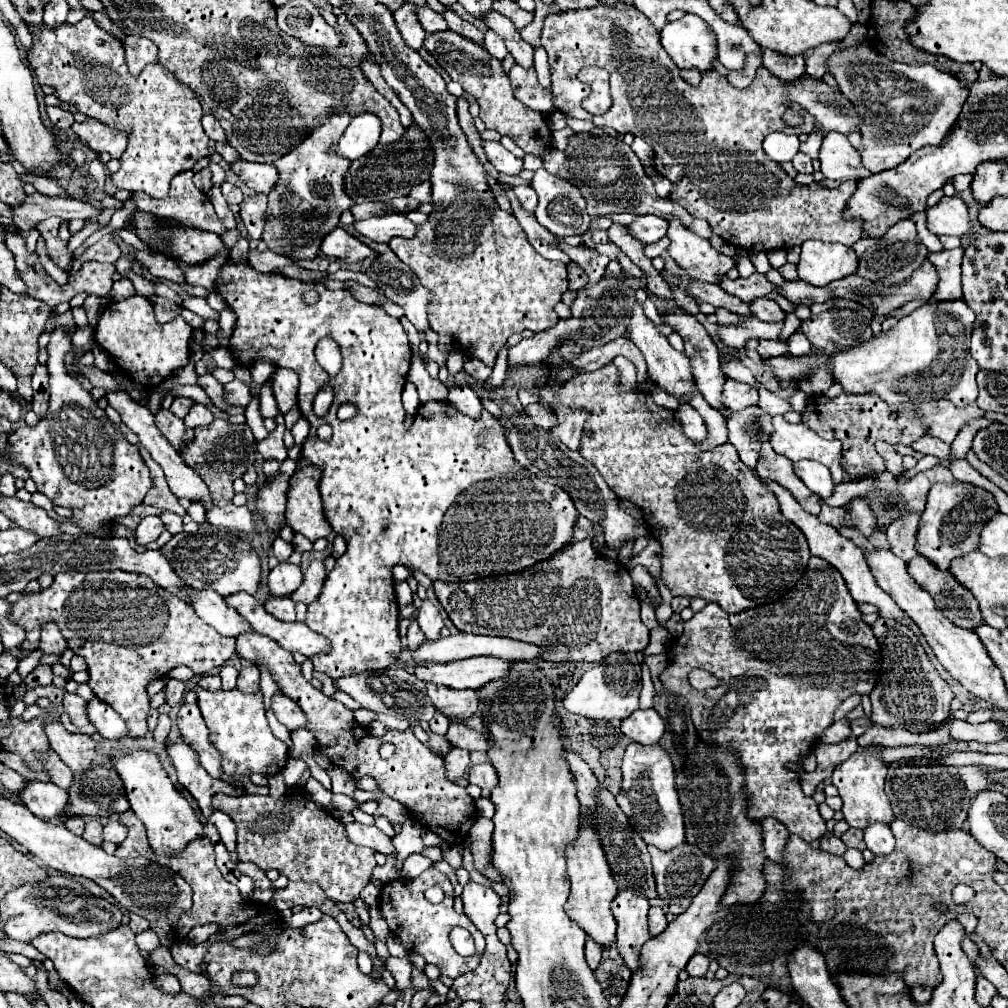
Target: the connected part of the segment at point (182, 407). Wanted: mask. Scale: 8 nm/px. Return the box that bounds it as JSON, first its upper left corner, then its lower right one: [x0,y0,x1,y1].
[169,398,193,418]

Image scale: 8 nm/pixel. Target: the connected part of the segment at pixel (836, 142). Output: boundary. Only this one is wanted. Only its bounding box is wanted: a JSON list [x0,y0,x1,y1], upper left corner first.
[819,132,861,178]

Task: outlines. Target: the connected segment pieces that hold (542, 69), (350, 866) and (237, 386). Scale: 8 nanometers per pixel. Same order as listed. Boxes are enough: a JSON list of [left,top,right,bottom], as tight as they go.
[[535,46,551,92],[213,794,377,902],[225,380,251,406]]

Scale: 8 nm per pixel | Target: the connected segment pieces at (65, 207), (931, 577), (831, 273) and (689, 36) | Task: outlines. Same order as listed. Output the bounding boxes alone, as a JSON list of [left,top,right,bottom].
[[9,192,111,250],[907,556,983,630],[797,240,857,286],[661,14,717,74]]

